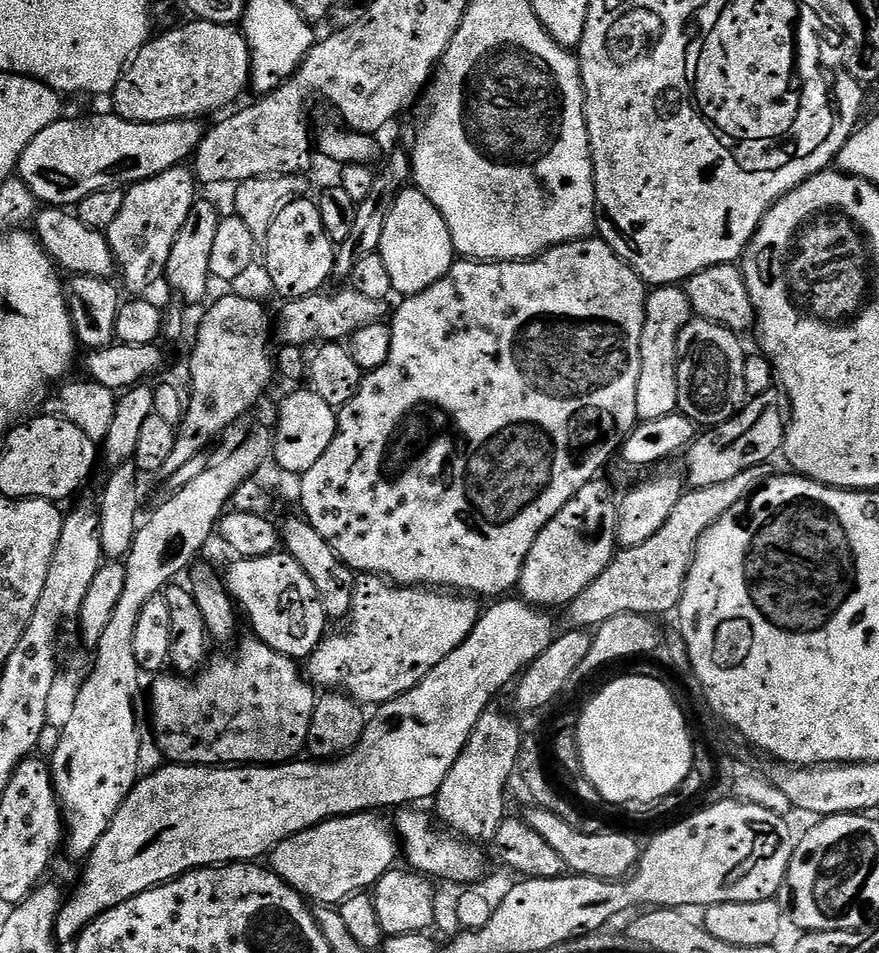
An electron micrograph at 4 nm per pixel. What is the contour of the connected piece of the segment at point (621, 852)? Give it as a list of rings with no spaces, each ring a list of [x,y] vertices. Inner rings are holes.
[[[537,806],[528,809],[529,812],[523,813],[522,819],[534,830],[538,830],[546,842],[550,842],[552,849],[562,857],[562,862],[566,862],[569,873],[599,880],[622,880],[640,861],[641,845],[636,845],[635,838],[624,832],[586,832],[583,827],[570,826],[548,809]]]

